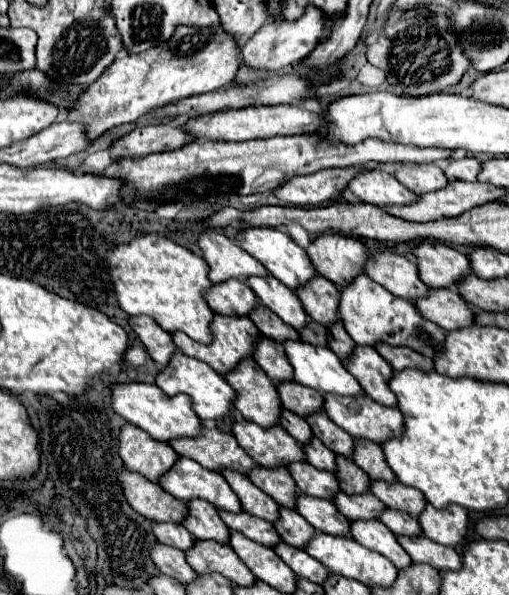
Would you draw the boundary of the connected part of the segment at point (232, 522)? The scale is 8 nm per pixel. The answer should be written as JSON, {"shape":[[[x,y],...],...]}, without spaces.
{"shape":[[[219,511],[219,515],[227,523],[229,529],[243,533],[245,537],[249,537],[255,543],[261,543],[265,547],[277,547],[279,543],[283,543],[279,539],[279,533],[275,531],[273,523],[257,519],[257,517],[249,515],[249,513],[227,513],[227,511]]]}

